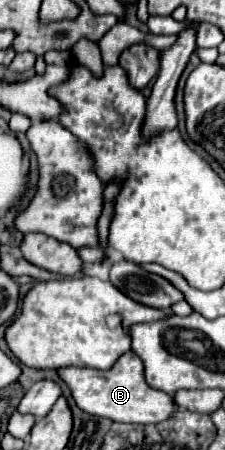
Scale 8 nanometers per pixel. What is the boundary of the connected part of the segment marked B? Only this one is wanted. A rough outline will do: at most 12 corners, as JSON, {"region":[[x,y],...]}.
{"region":[[128,353],[108,371],[64,367],[78,407],[118,423],[170,419],[174,397],[148,387]]}

